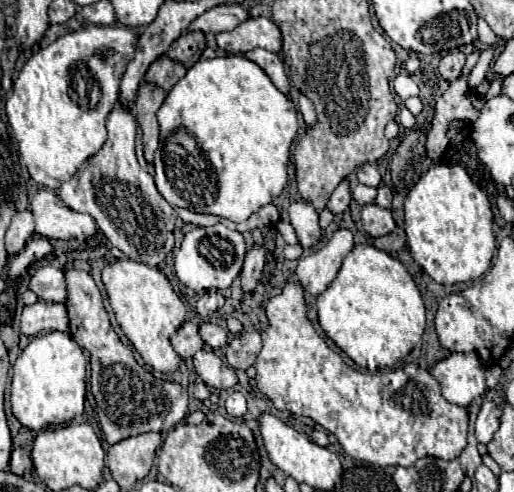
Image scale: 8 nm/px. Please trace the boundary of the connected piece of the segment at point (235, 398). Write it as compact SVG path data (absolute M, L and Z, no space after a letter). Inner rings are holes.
M239 391L229 393L227 399L225 399L225 409L227 409L227 413L229 413L231 417L237 417L237 419L243 417L245 411L247 411L247 403L245 403L243 393L239 393Z

